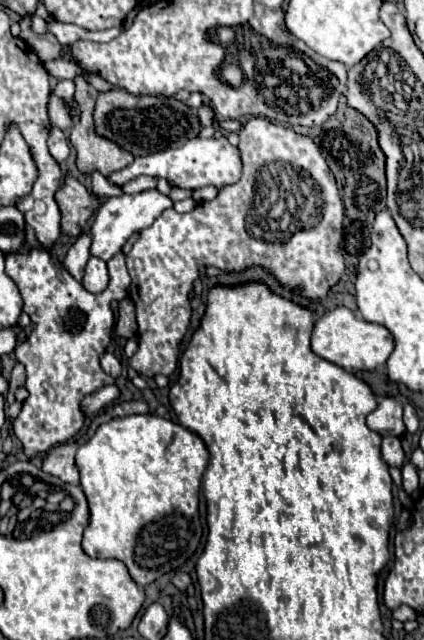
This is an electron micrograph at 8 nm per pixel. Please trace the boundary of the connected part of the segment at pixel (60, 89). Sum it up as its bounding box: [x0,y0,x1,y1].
[51,80,75,100]

